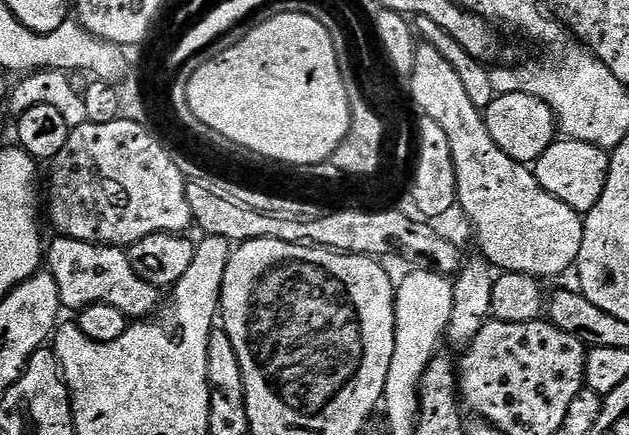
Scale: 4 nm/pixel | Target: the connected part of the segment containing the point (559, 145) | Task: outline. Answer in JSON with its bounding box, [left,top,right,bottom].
[534,137,611,213]

